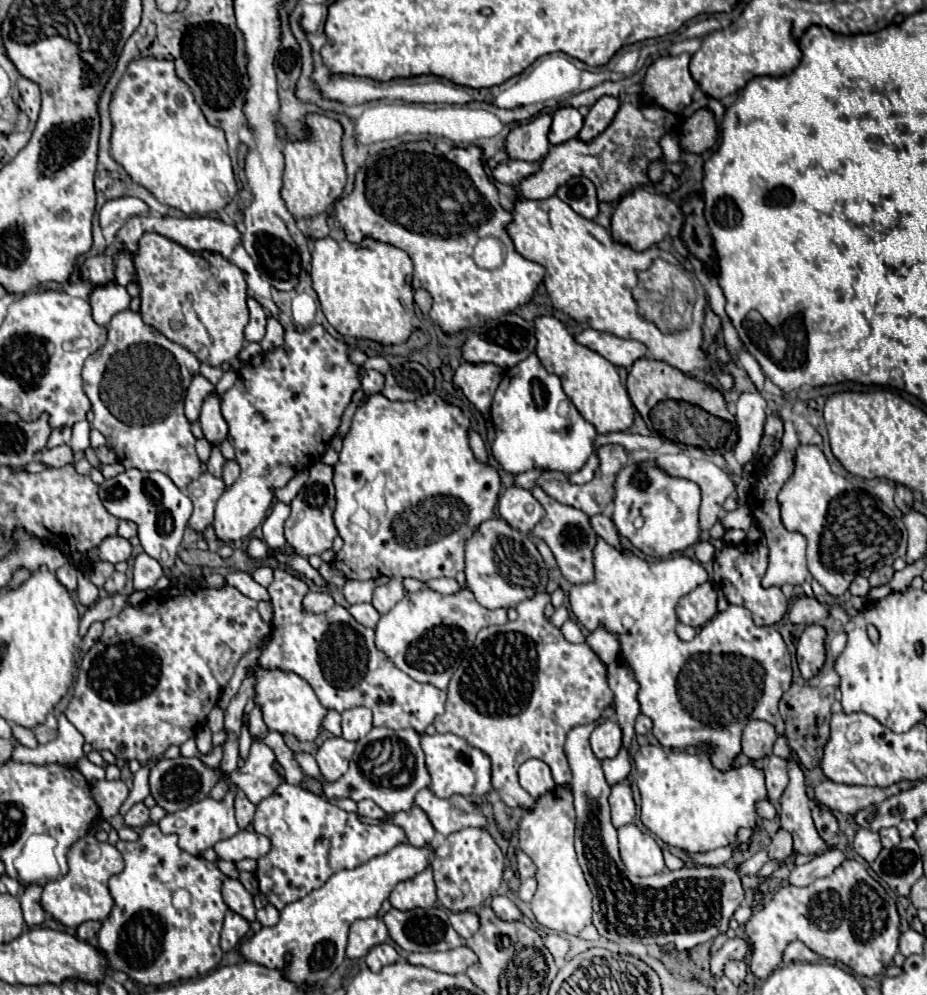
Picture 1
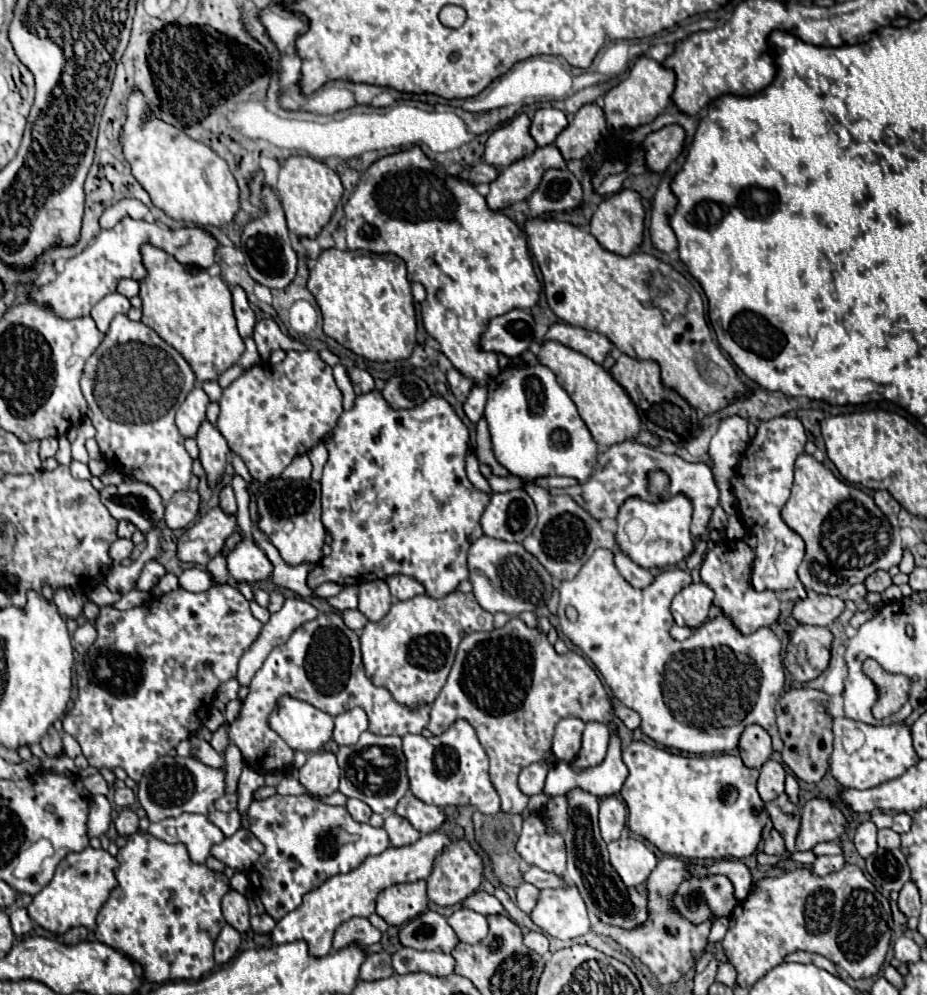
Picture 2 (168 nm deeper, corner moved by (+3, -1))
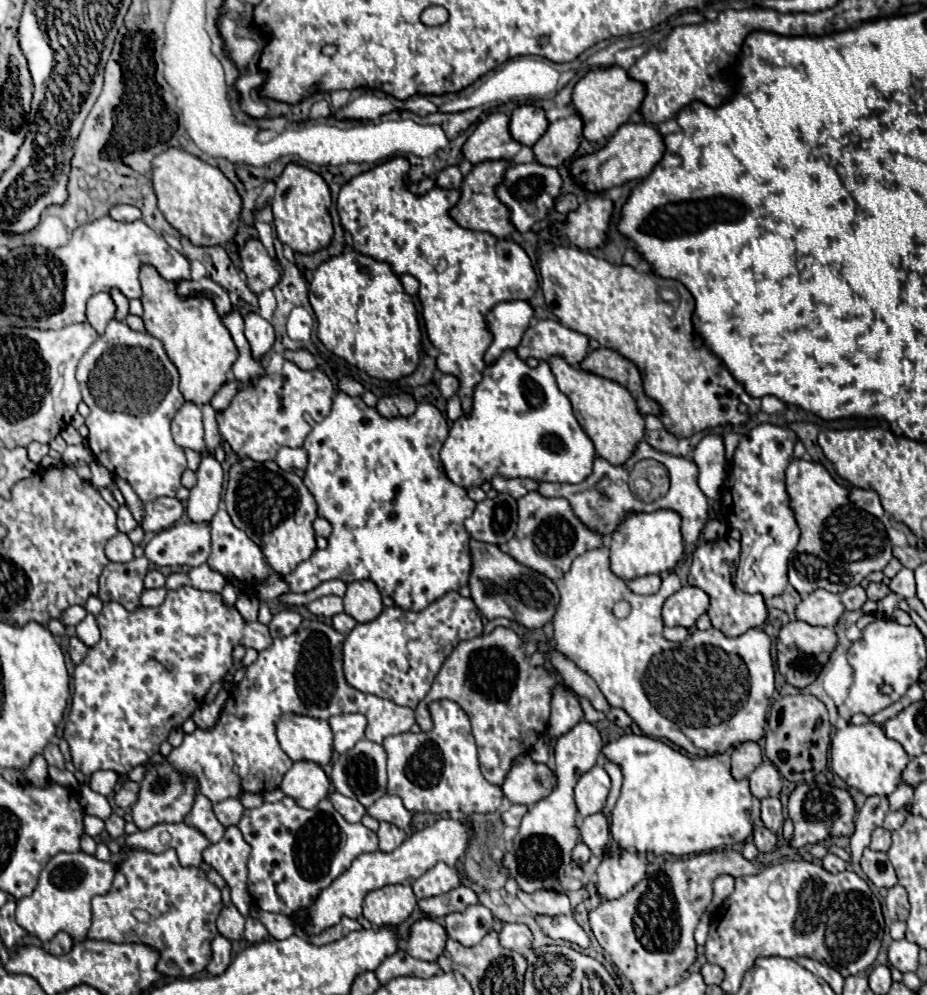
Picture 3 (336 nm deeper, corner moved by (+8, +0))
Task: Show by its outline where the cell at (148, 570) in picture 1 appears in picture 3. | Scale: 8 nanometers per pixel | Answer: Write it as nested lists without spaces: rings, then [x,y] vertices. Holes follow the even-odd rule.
[[[150,569],[144,577],[144,587],[146,589],[154,589],[154,587],[162,587],[166,581],[166,577],[158,571],[158,569]]]

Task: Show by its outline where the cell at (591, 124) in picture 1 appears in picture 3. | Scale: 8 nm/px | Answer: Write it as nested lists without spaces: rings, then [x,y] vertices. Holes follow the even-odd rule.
[[[574,111],[564,119],[550,123],[548,131],[534,145],[538,163],[558,167],[574,157],[584,141],[584,119]]]

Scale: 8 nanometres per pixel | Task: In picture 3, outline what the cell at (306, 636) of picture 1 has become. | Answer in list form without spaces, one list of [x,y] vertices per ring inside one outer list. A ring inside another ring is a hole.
[[[304,619],[296,633],[274,639],[274,643],[260,651],[258,659],[246,667],[246,675],[232,689],[216,727],[212,731],[196,729],[186,735],[184,743],[172,749],[166,761],[176,769],[198,777],[200,793],[216,803],[238,797],[244,791],[264,793],[280,785],[284,773],[294,765],[276,739],[276,719],[284,711],[296,711],[316,719],[328,719],[340,713],[362,713],[368,719],[366,739],[374,743],[410,731],[416,723],[412,709],[402,709],[388,699],[360,693],[344,681],[344,637],[344,633],[324,621]],[[224,711],[230,717],[224,717]]]

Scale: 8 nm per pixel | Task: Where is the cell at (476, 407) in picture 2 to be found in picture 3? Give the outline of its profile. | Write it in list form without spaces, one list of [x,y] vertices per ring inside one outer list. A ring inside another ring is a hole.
[[[458,395],[448,399],[448,411],[446,413],[448,413],[448,419],[452,419],[452,421],[462,417],[462,405],[460,405],[460,397]]]

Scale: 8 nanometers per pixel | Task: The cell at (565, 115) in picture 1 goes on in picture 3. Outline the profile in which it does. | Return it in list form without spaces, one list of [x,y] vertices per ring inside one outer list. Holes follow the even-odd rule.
[[[522,105],[512,111],[510,133],[522,145],[534,145],[548,129],[548,119],[542,107]]]

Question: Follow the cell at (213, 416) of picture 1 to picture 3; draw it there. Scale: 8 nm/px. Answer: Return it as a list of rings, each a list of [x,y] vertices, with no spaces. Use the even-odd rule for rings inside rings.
[[[200,453],[200,465],[196,471],[198,483],[190,489],[188,497],[188,517],[190,521],[210,521],[212,515],[218,511],[220,491],[224,483],[224,471],[220,463],[208,453]]]

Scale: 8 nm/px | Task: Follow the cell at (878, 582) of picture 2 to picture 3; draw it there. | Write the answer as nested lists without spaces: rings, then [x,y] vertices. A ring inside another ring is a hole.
[[[870,583],[870,585],[868,585],[868,589],[866,589],[868,599],[872,599],[872,601],[878,601],[878,599],[886,597],[886,595],[888,595],[888,591],[890,591],[890,589],[888,589],[884,583]]]

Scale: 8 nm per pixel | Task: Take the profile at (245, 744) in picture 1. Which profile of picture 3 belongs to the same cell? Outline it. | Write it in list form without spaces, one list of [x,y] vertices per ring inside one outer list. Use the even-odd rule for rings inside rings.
[[[232,825],[226,829],[224,837],[218,843],[212,843],[204,851],[204,861],[224,877],[224,881],[232,891],[232,903],[244,917],[248,917],[252,901],[246,889],[246,863],[250,849],[252,847],[244,841],[240,829]]]

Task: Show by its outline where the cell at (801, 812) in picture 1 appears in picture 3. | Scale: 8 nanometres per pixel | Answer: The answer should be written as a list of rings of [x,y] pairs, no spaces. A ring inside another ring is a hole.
[[[776,797],[762,799],[762,821],[764,821],[764,825],[766,825],[772,833],[782,831],[784,813],[782,813],[782,803],[780,803],[780,799],[776,799]]]

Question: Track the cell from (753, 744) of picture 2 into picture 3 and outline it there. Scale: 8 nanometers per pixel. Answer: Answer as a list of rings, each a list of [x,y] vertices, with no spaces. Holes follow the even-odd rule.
[[[744,741],[732,751],[732,775],[736,779],[748,777],[762,763],[762,749],[756,741]]]

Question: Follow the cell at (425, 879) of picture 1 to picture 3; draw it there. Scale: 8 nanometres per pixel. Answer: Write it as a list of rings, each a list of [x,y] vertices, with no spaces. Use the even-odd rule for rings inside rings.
[[[386,885],[366,895],[362,915],[378,927],[396,927],[412,915],[416,905],[410,885]]]

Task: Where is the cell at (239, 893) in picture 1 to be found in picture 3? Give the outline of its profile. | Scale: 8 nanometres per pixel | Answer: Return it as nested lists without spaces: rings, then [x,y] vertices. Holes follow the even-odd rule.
[[[234,905],[222,907],[216,925],[218,925],[220,935],[224,935],[224,937],[230,939],[230,941],[240,939],[242,933],[244,933],[244,917],[240,915],[240,911],[238,911]]]

